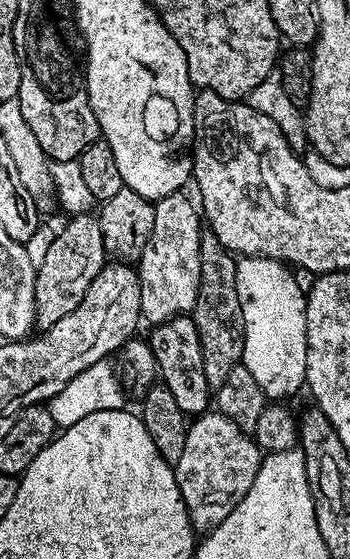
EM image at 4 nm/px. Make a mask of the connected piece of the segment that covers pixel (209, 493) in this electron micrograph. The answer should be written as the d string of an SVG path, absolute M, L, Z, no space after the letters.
M208 411L194 418L187 426L185 451L173 467L192 527L197 531L216 529L225 515L245 499L249 487L253 487L253 479L257 479L263 458L254 436L243 433L241 427L223 413Z

